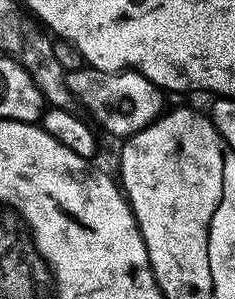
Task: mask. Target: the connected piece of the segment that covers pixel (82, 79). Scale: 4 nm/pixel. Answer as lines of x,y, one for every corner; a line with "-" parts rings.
84,66
67,73
67,85
69,90
73,90
76,103
81,108
83,106
82,111
100,129
103,127
109,135
119,136
118,138
126,138
145,130
165,111
163,89
158,88
153,82
149,82
149,78
145,78
140,72
130,70
106,72

